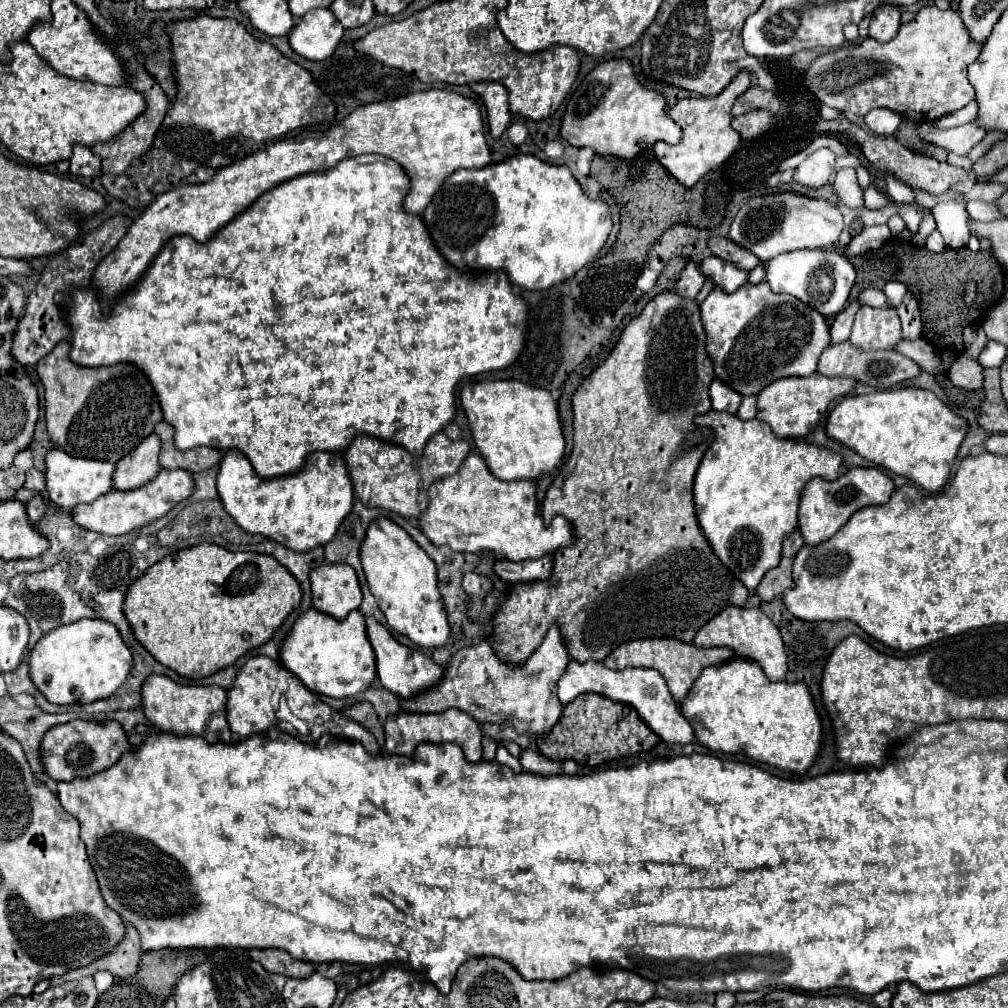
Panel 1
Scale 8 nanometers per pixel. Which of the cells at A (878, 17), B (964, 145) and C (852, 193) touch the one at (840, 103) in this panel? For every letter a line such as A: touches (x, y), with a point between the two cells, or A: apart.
A: touches (886, 41)
B: touches (926, 122)
C: apart

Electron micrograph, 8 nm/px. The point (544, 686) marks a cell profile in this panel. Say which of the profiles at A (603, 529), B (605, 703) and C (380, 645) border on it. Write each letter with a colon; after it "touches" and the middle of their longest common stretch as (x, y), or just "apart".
A: touches (534, 651)
B: touches (553, 726)
C: touches (426, 690)

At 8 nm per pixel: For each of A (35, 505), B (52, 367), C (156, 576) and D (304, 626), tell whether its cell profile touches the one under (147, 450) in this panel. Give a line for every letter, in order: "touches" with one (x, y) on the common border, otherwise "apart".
A: apart
B: touches (134, 447)
C: apart
D: apart

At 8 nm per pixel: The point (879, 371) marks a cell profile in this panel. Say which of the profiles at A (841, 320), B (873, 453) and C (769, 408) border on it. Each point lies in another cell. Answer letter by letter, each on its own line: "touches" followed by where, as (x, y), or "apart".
A: touches (839, 342)
B: touches (889, 388)
C: touches (836, 376)

